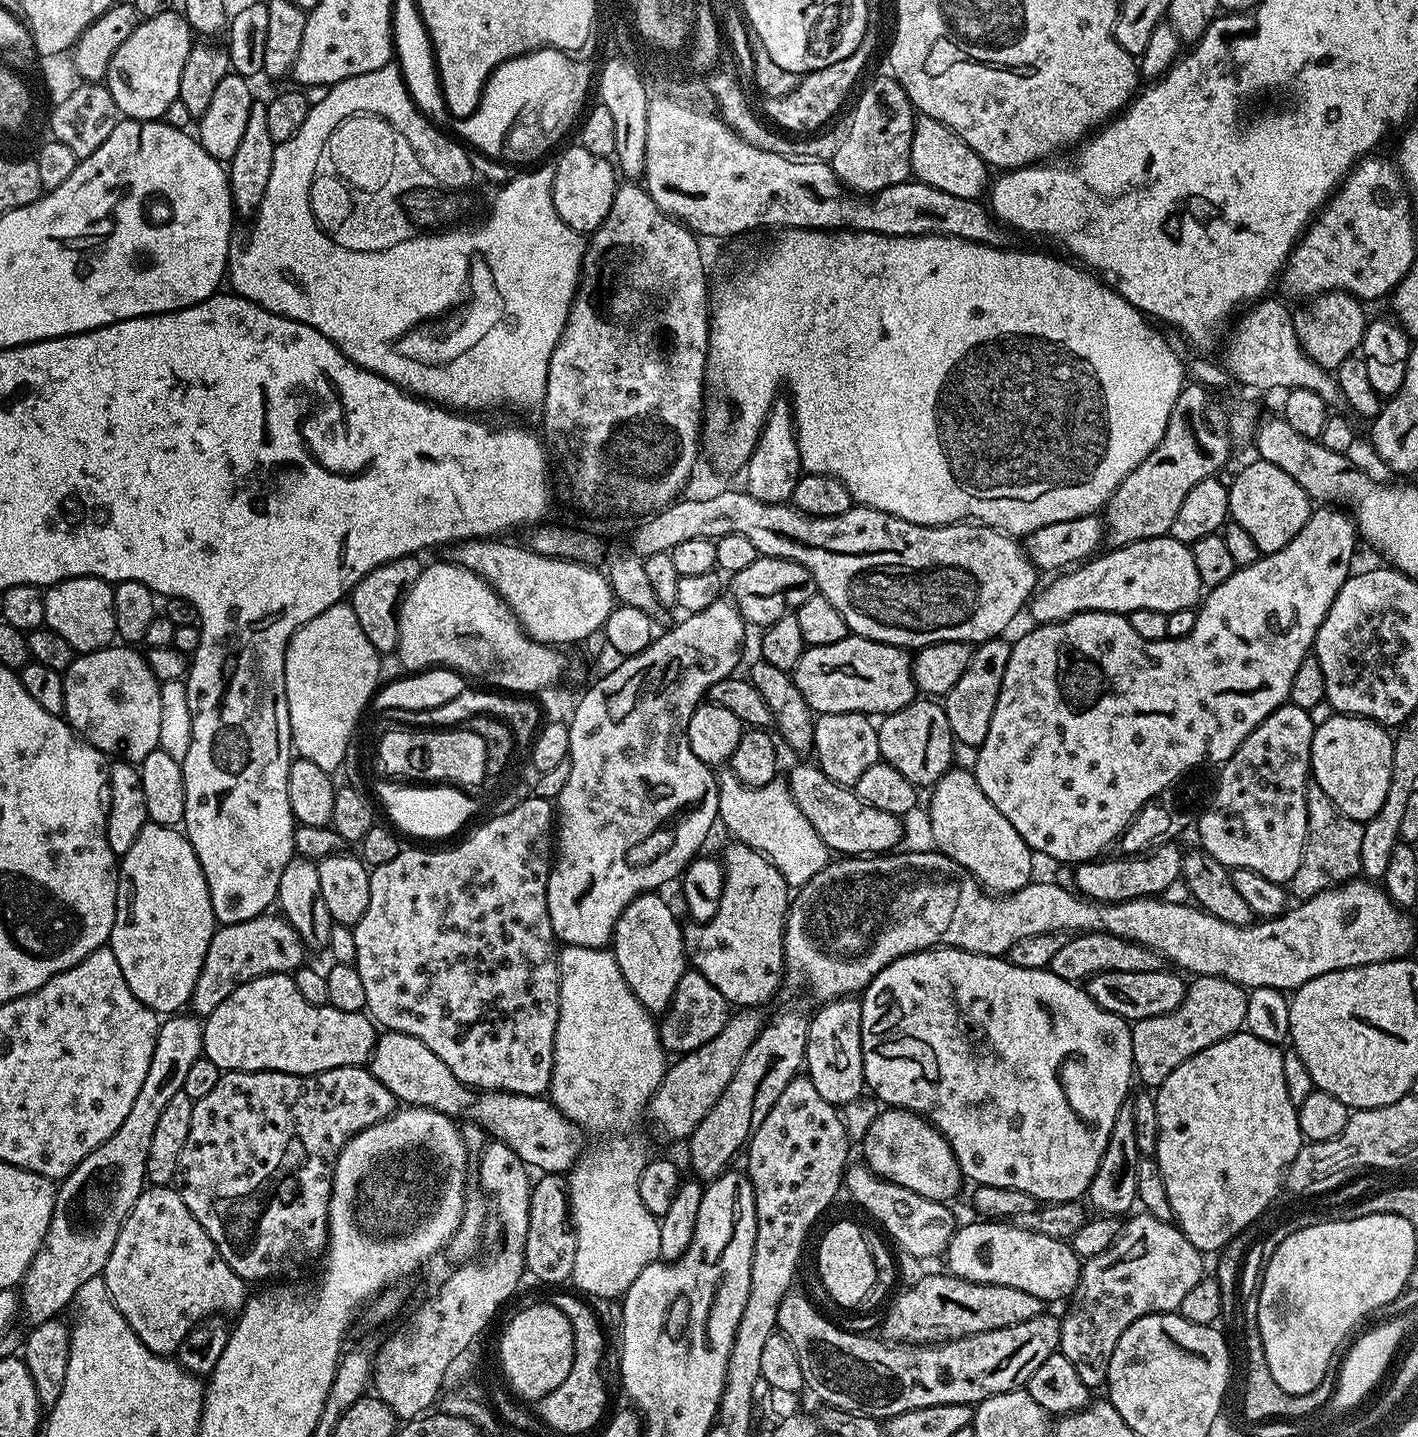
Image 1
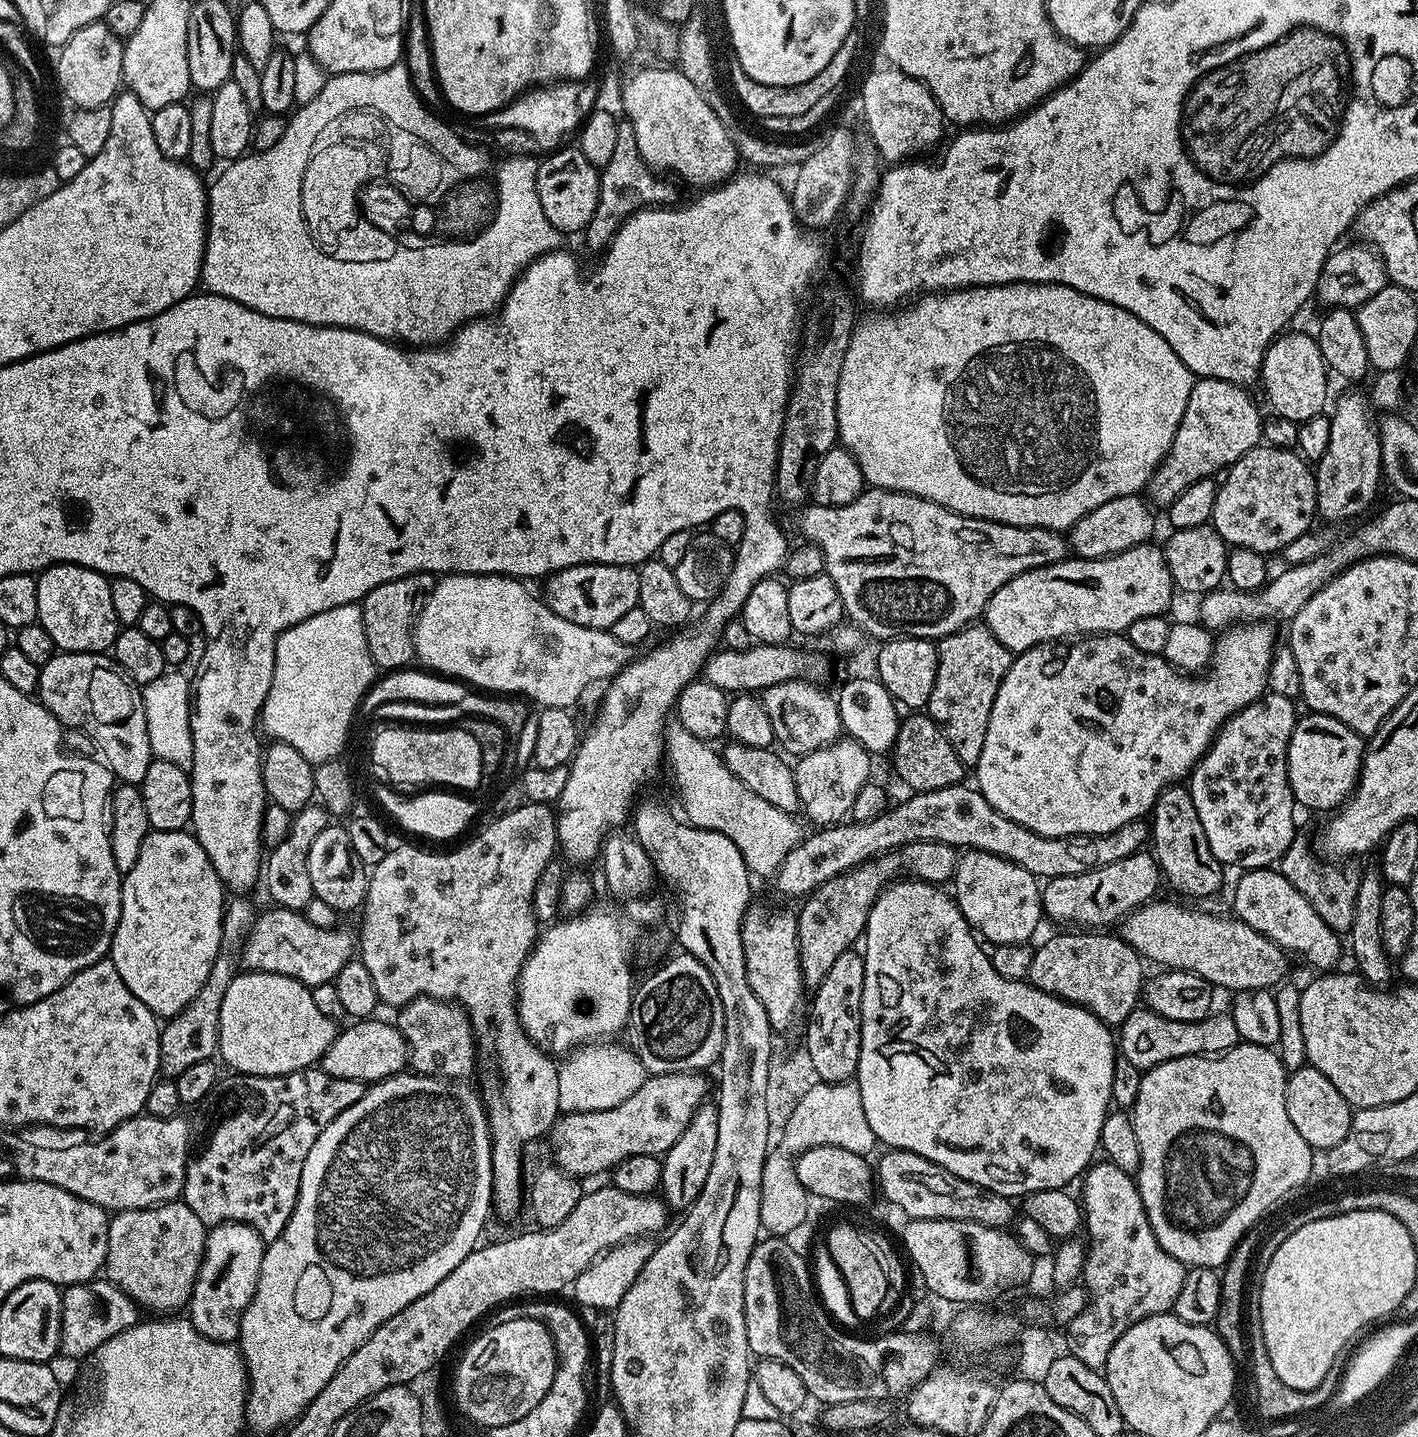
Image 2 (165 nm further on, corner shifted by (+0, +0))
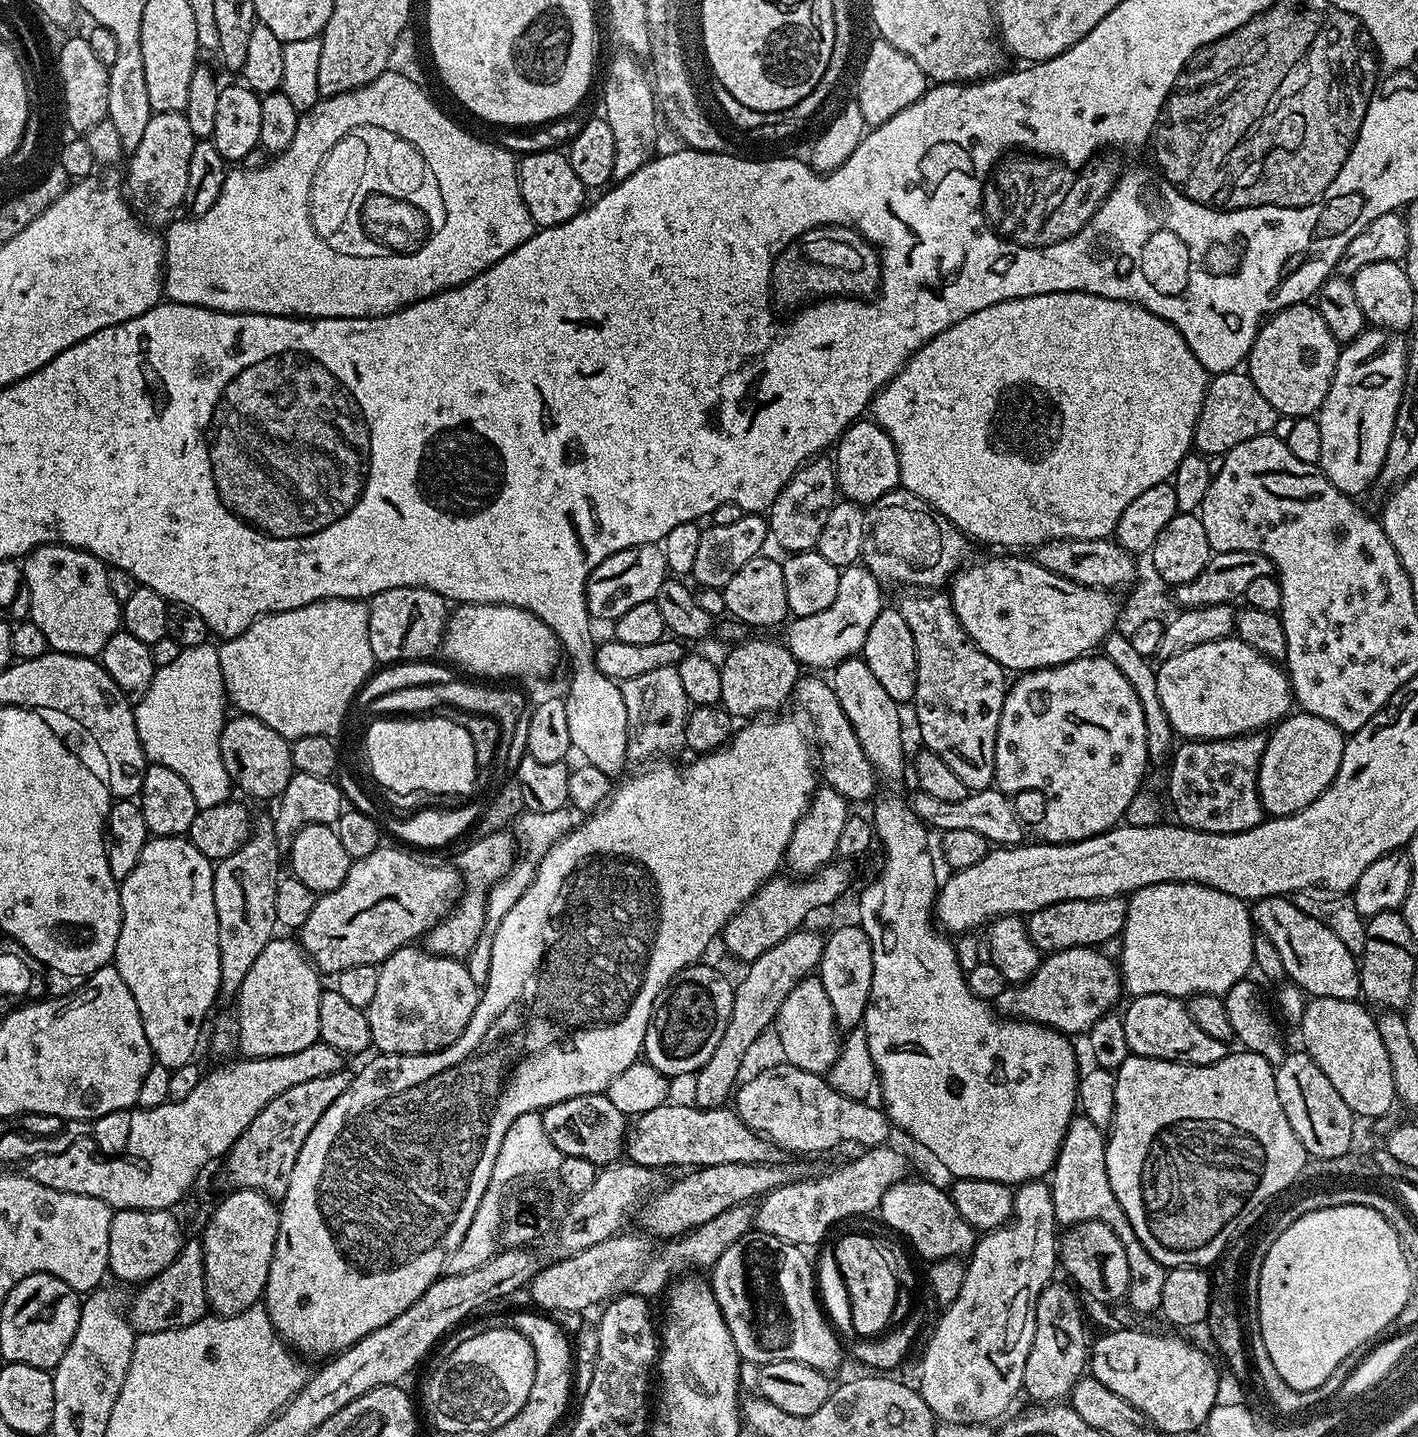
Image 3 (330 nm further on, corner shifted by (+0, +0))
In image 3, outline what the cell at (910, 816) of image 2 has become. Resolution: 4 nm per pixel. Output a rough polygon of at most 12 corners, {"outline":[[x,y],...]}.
{"outline":[[844,862],[767,880],[726,922],[725,950],[751,962],[847,894]]}

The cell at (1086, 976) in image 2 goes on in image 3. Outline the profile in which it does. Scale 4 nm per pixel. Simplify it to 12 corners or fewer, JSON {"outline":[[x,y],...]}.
{"outline":[[1099,947],[1049,952],[994,1007],[1088,1033],[1122,995]]}

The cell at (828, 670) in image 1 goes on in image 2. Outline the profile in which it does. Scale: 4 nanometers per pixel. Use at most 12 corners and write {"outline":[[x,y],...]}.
{"outline":[[787,643],[721,647],[703,679],[729,694],[824,682],[829,657]]}

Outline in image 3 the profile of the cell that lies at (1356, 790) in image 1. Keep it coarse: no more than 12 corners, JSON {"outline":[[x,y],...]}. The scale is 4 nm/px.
{"outline":[[1303,710],[1267,733],[1265,813],[1289,816],[1338,774],[1345,733]]}

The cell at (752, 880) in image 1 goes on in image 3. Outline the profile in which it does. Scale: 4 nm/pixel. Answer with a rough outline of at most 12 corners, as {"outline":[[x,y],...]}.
{"outline":[[819,975],[797,980],[774,1033],[787,1063],[827,1074],[842,1036]]}

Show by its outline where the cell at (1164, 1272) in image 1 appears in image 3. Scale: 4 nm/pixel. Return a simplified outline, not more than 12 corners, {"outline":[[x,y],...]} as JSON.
{"outline":[[1068,1124],[1050,1187],[1057,1225],[1097,1220],[1130,1262],[1130,1305],[1155,1313],[1166,1269],[1106,1174],[1106,1132]]}

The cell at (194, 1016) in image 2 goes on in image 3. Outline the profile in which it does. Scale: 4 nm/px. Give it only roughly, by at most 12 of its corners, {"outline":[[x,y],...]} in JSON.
{"outline":[[271,815],[213,869],[221,1001],[277,931]]}

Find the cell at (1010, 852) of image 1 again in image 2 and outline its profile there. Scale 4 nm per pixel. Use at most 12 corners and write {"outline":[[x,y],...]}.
{"outline":[[1006,858],[956,861],[956,905],[989,945],[1027,944],[1042,884]]}

